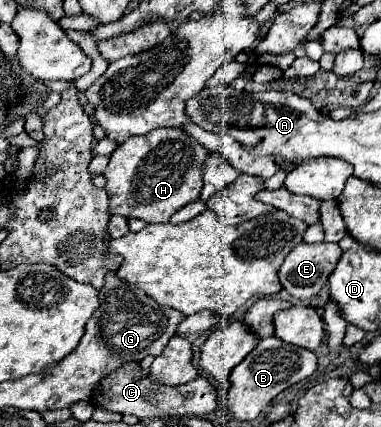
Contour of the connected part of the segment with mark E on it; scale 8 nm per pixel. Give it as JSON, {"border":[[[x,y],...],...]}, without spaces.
{"border":[[[301,243],[283,261],[279,281],[283,289],[297,299],[315,297],[327,283],[339,257],[341,249],[337,243]]]}

